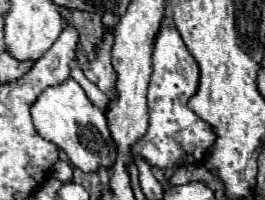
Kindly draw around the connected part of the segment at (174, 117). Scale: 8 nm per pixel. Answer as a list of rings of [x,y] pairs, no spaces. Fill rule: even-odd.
[[[162,27],[152,53],[152,77],[148,87],[148,115],[150,127],[146,135],[134,145],[134,153],[142,155],[156,167],[178,167],[202,163],[204,155],[216,141],[214,127],[200,119],[190,107],[190,97],[196,95],[200,81],[200,69],[194,57],[188,53],[180,33],[176,29]]]

